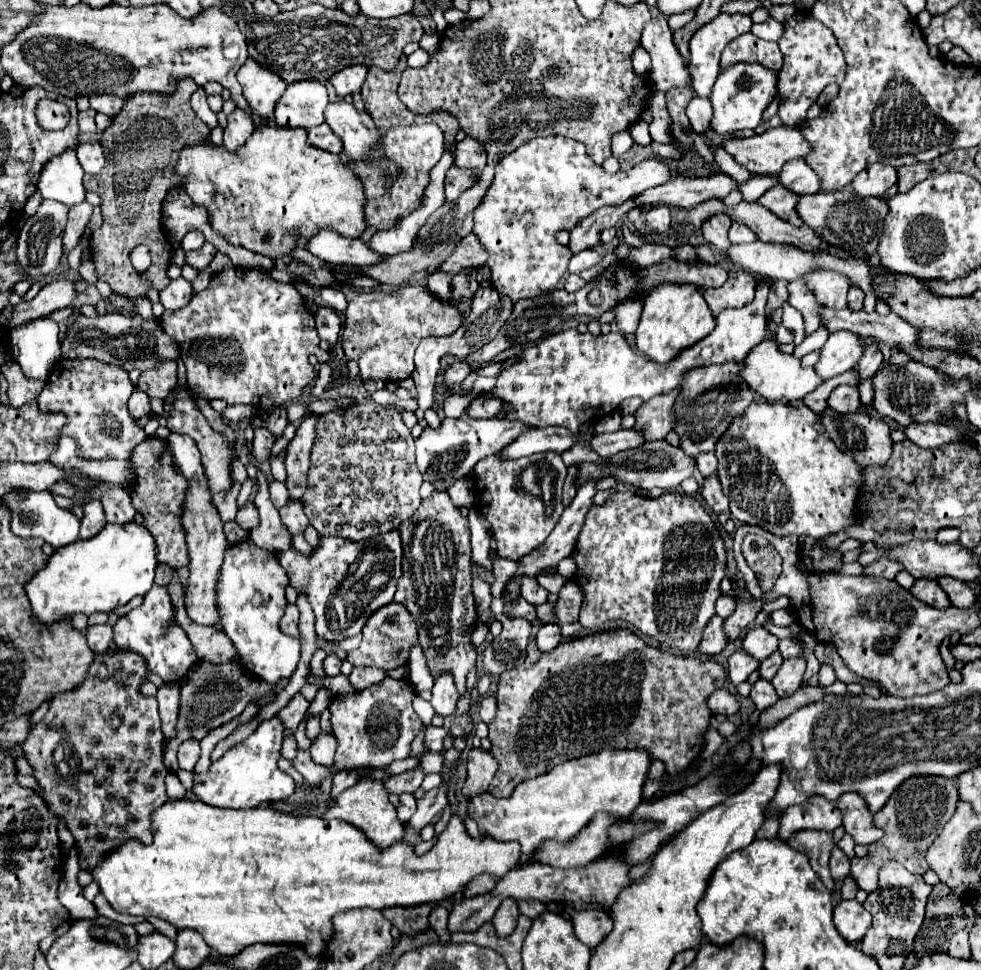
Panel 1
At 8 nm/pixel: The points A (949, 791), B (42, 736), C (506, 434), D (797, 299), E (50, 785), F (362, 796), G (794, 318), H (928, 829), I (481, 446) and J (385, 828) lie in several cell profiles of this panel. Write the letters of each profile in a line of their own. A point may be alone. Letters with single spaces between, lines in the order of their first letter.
A H
B E
C I
D
F J
G

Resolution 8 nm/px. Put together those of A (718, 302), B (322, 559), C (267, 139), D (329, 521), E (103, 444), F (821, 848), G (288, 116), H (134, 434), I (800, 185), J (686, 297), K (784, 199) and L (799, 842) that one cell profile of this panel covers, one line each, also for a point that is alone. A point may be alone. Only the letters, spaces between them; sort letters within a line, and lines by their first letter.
A
B
C
D
E H
F L
G
I
J
K

